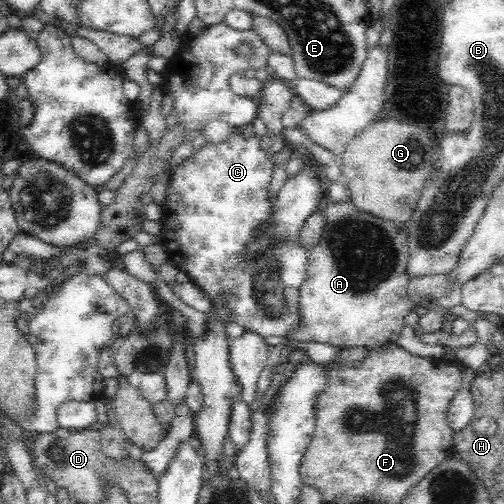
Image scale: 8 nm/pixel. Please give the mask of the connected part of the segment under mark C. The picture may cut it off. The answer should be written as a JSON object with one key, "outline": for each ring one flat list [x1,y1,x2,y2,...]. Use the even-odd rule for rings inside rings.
{"outline":[[240,131,232,132,218,144,206,141,199,150,179,164,169,178,163,203,161,245,168,261,185,272,202,294,212,303,221,302,229,310,229,318,262,337,288,336,302,324,297,306,299,290,306,278,309,251,298,241,298,235,270,247,258,260,246,259,246,242,250,236,258,236,258,230,266,228,272,220,271,181,274,163,261,147,257,135,247,137]]}

